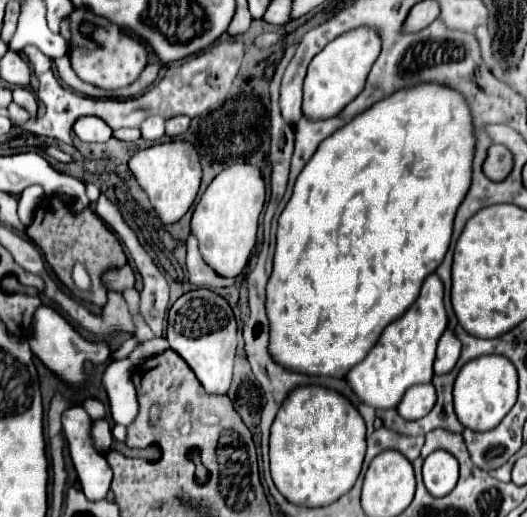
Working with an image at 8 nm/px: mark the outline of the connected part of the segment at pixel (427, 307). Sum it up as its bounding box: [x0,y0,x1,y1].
[348,274,448,410]

